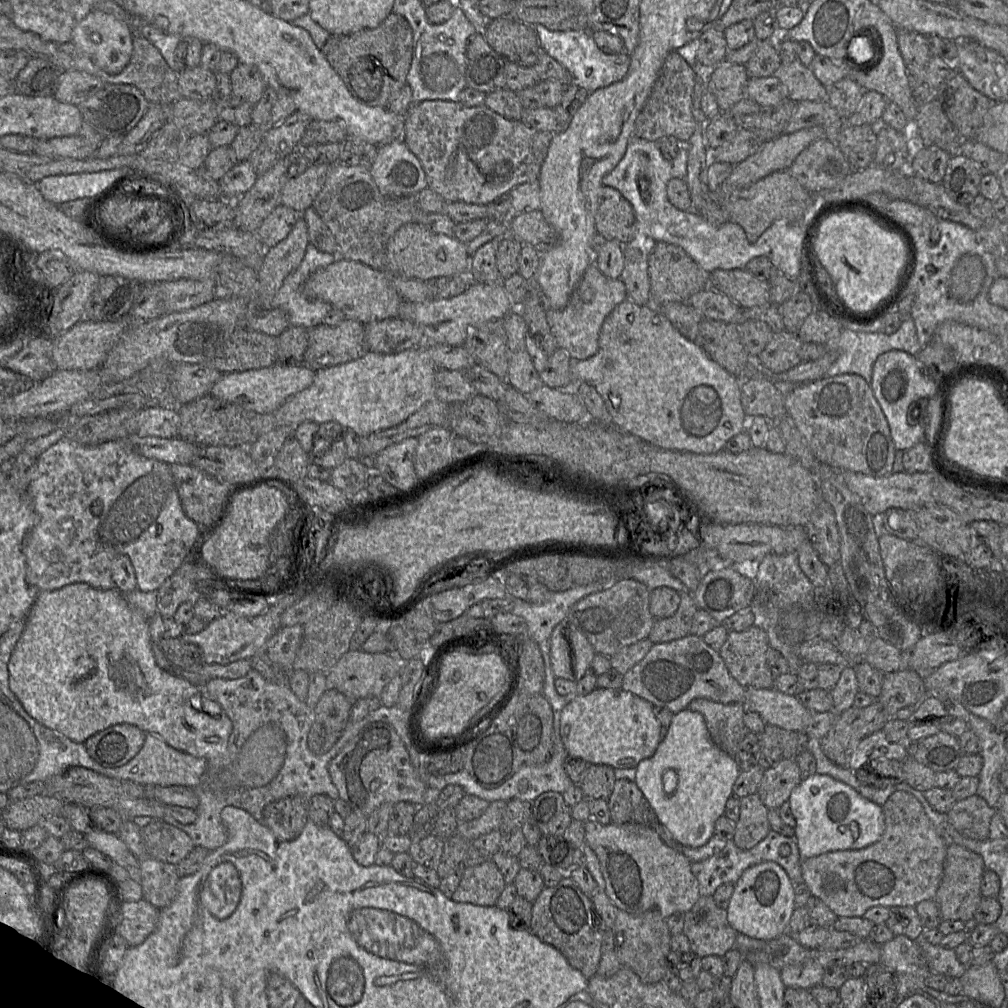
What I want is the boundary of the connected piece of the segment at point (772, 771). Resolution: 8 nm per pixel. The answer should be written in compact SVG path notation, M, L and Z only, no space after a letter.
M783 760L765 769L757 793L768 809L779 809L802 779L796 760Z

